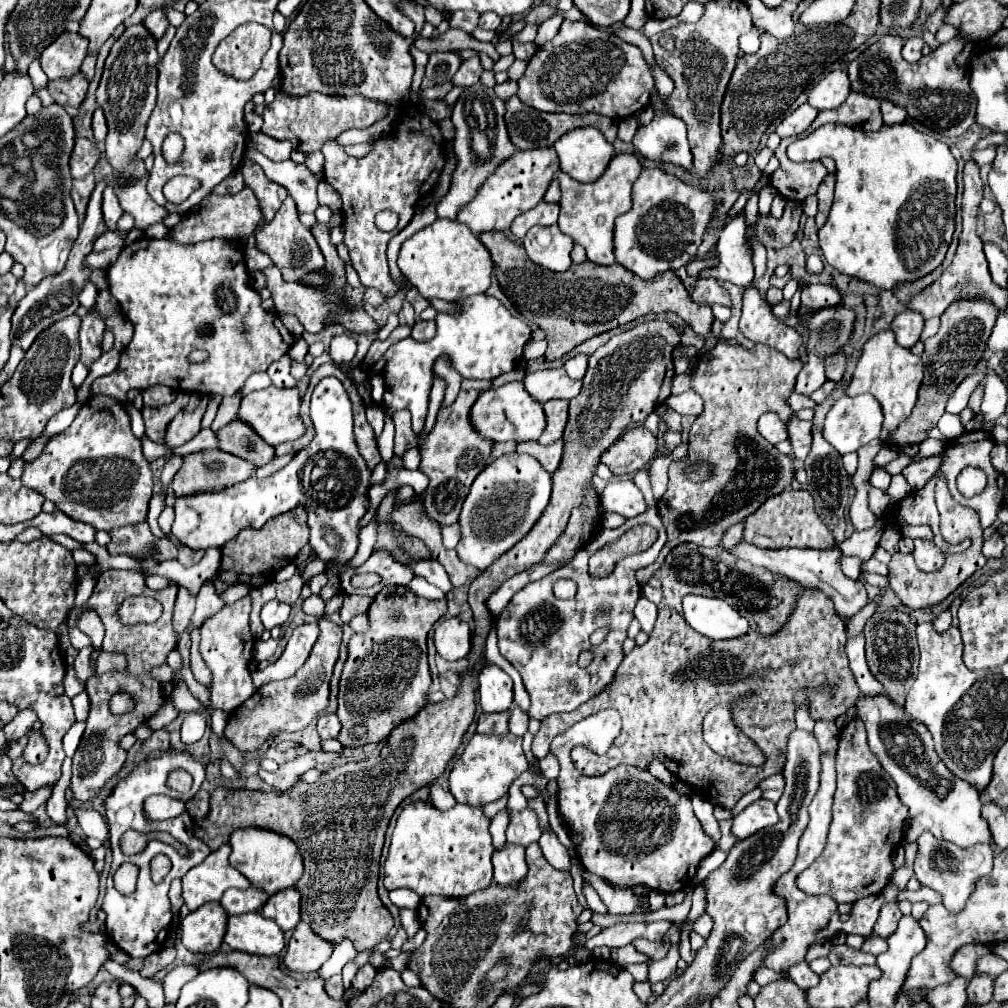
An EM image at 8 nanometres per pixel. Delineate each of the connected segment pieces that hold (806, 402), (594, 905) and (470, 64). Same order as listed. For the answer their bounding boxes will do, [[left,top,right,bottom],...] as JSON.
[[789,392,817,412],[582,883,608,915],[453,56,483,86]]

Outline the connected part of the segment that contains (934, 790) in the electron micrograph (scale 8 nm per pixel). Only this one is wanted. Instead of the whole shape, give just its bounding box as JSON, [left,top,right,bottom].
[857,698,991,848]

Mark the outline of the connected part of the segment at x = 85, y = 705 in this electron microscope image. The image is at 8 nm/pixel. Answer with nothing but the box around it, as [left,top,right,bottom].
[73,692,91,722]

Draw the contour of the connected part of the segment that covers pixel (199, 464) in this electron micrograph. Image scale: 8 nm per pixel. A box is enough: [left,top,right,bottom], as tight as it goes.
[171,450,255,496]

